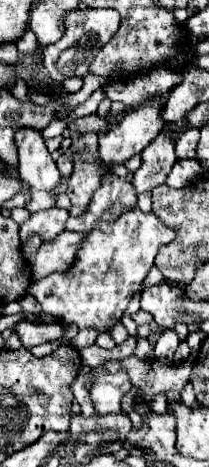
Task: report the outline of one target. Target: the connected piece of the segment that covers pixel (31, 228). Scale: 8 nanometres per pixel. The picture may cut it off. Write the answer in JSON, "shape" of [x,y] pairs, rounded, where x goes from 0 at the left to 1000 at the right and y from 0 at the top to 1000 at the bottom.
{"shape":[[[292,445],[206,450],[206,458],[148,463],[129,475],[100,480],[100,493],[91,493],[100,518],[129,522],[129,514],[148,505],[187,505],[206,522],[215,518],[244,518],[282,497],[311,493],[321,467],[330,467],[330,454],[321,450],[292,450]]]}

